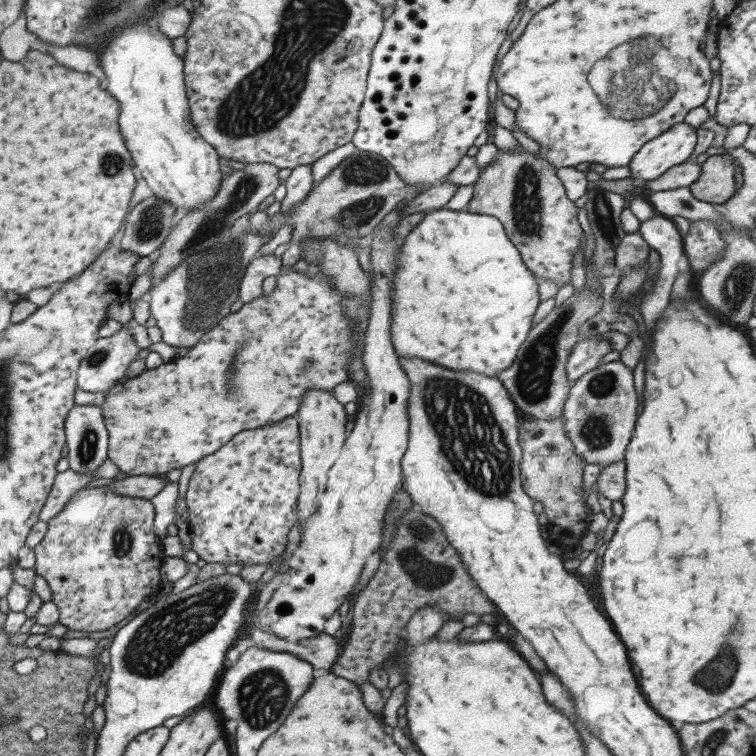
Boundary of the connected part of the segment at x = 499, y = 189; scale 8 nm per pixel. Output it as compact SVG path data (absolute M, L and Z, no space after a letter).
M521 147L521 151L499 151L497 158L481 171L474 184L473 198L466 211L478 215L494 216L503 225L505 234L521 254L522 261L530 273L539 281L551 280L558 287L572 282L572 260L580 248L583 230L578 222L578 210L574 201L569 200L565 186L558 178L554 167L546 159L532 155L533 152Z

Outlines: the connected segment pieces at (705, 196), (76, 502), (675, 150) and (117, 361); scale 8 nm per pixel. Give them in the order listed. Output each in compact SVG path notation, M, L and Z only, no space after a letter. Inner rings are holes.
M728 151L708 157L700 176L689 186L694 198L720 207L734 197L737 185L731 159Z
M110 481L94 482L77 491L72 496L72 499L66 503L64 509L48 523L48 530L42 542L34 548L36 557L34 571L46 580L51 588L51 601L59 610L59 624L66 625L70 630L83 630L84 632L108 630L116 626L118 622L122 622L124 618L128 618L131 612L144 602L146 596L150 596L150 594L157 595L161 588L160 565L165 555L160 543L162 539L154 530L154 505L151 503L151 499L138 498L136 496L120 496L113 488L109 488L109 482Z
M686 121L675 124L660 136L649 140L630 161L636 183L656 180L673 166L689 160L697 145L697 129Z
M136 321L122 324L122 327L113 336L108 338L99 338L99 340L87 351L85 357L81 360L77 370L77 388L84 392L104 392L109 391L116 383L123 380L135 358L138 358L140 348L134 342L134 336L128 332Z

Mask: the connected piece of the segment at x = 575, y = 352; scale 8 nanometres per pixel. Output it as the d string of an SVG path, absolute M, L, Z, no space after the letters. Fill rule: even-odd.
M592 332L587 340L580 340L574 346L566 362L567 377L571 381L577 381L587 372L598 368L602 364L604 355L612 351L612 345L605 334Z

